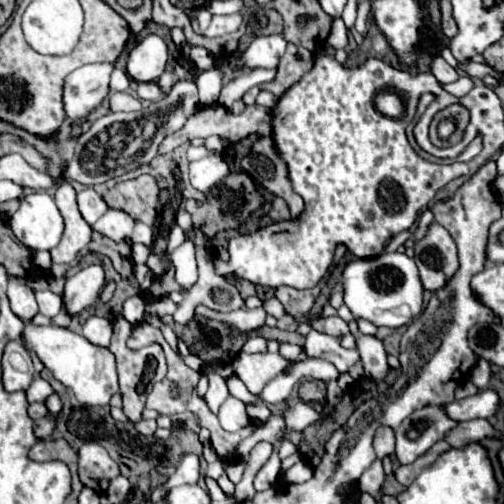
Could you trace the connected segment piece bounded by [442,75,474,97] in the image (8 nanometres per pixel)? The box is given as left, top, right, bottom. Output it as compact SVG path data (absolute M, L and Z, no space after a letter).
M462 75L456 83L450 83L450 85L442 85L446 91L450 91L452 95L456 95L456 97L464 97L472 87L474 87L474 83L472 83L472 79L468 77L468 75Z

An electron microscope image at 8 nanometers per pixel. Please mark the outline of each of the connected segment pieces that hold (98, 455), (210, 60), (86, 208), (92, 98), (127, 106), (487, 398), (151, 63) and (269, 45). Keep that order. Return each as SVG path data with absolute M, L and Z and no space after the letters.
M84 443L78 451L78 475L84 487L94 489L98 495L104 495L110 481L120 475L118 465L110 459L106 449L98 443Z
M191 46L188 52L188 61L201 70L211 69L214 65L214 57L206 49Z
M88 187L88 189L84 189L82 193L78 193L78 207L80 207L80 213L82 213L82 217L88 221L88 217L92 217L92 215L102 215L102 213L106 213L106 209L108 209L108 205L106 205L106 201L102 201L102 195L100 193L96 193L92 187Z
M114 63L82 65L66 77L64 109L66 117L76 121L88 117L108 95L108 81Z
M114 91L108 95L110 101L110 111L118 113L118 111L138 111L142 109L142 103L138 97L130 95L130 93L122 93L122 91Z
M484 389L484 391L476 393L474 397L458 399L458 401L452 401L450 405L446 405L448 415L456 421L470 421L476 417L490 419L496 415L498 407L500 407L500 397L492 389Z
M146 37L138 41L128 57L128 75L134 81L156 81L166 67L168 51L160 37Z
M282 35L258 36L244 51L244 57L234 63L234 67L278 67L278 61L286 49L286 39Z

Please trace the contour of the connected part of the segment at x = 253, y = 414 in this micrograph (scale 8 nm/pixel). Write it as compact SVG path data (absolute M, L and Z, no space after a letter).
M248 403L246 405L246 411L248 411L248 417L250 419L256 419L256 421L266 421L270 417L270 409L262 403Z

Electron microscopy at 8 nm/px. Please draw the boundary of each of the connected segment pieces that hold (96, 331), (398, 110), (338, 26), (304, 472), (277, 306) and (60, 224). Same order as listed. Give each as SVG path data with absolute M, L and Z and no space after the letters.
M88 317L84 321L84 329L82 329L82 335L94 343L94 345L100 345L100 347L108 347L110 345L110 339L112 339L112 321L104 319L104 317Z
M382 91L376 97L376 109L386 117L402 117L404 115L404 97L398 91Z
M336 19L336 21L332 23L332 31L330 31L326 43L332 45L334 49L342 49L342 47L348 45L348 31L346 31L342 19Z
M300 461L300 463L292 465L290 469L282 471L282 473L280 473L280 479L286 481L286 483L304 483L304 481L308 481L312 475L314 475L314 469L312 469L308 463Z
M276 297L266 299L266 301L264 301L264 309L266 309L268 315L272 315L272 317L276 317L276 319L280 319L280 317L286 313L284 307L282 307L282 303L280 303Z
M46 191L28 193L20 201L20 209L10 217L10 227L18 241L34 251L50 251L64 233L64 219Z

